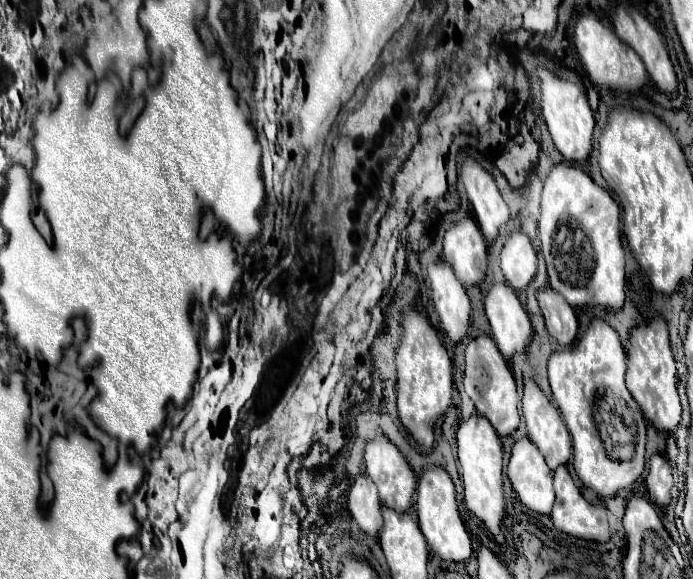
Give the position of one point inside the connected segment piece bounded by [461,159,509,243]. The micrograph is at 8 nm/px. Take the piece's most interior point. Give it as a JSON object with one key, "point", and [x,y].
{"point":[490,210]}

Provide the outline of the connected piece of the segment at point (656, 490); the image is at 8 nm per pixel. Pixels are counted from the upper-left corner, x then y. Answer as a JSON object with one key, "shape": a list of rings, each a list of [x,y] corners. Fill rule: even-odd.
{"shape":[[[655,453],[649,459],[649,473],[645,477],[649,501],[657,507],[665,507],[671,501],[671,487],[673,487],[673,475],[671,467],[665,459],[665,455]]]}

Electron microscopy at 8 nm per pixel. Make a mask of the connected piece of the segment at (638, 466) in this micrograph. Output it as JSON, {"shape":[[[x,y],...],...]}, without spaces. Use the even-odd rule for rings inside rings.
{"shape":[[[593,319],[589,323],[589,327],[587,327],[585,335],[579,339],[577,347],[565,349],[565,351],[555,351],[549,357],[549,383],[551,383],[553,399],[573,437],[575,473],[579,475],[583,485],[593,489],[599,497],[611,497],[617,491],[631,487],[645,469],[645,459],[643,459],[643,455],[645,455],[645,417],[625,387],[625,369],[627,369],[627,357],[623,353],[619,335],[603,319]],[[599,389],[611,389],[615,395],[623,397],[627,401],[627,405],[631,405],[631,411],[635,413],[637,443],[635,443],[635,453],[633,453],[631,461],[613,461],[607,457],[607,453],[603,449],[599,433],[595,429],[593,411],[591,411],[593,397],[597,395]]]}

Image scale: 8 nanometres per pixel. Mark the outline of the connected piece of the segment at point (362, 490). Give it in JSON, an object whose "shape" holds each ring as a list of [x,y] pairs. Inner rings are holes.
{"shape":[[[359,475],[347,493],[347,509],[357,521],[361,531],[367,535],[377,535],[383,527],[381,501],[375,489],[375,483],[367,475]]]}

